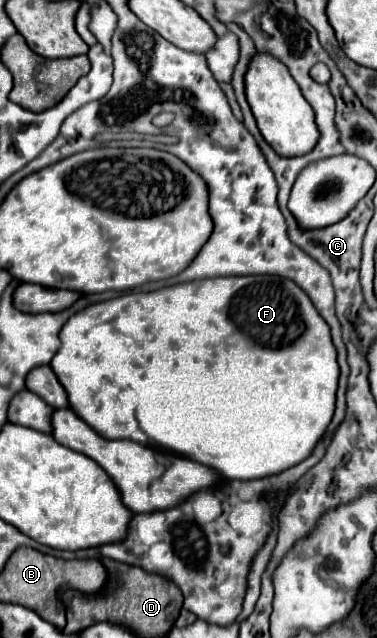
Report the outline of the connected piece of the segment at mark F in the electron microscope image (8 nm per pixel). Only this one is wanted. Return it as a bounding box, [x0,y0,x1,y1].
[50,276,340,480]

